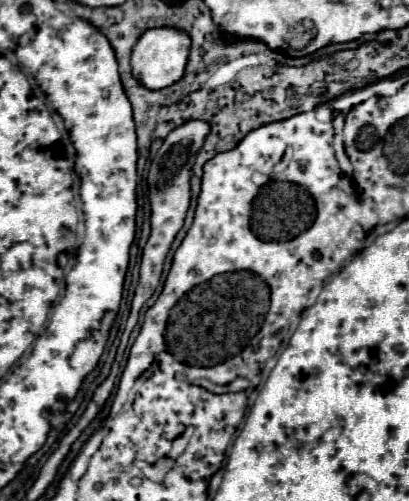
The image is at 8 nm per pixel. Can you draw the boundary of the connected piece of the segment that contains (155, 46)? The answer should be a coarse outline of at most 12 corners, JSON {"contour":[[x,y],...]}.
{"contour":[[148,29],[130,67],[142,87],[174,85],[188,61],[188,37]]}

